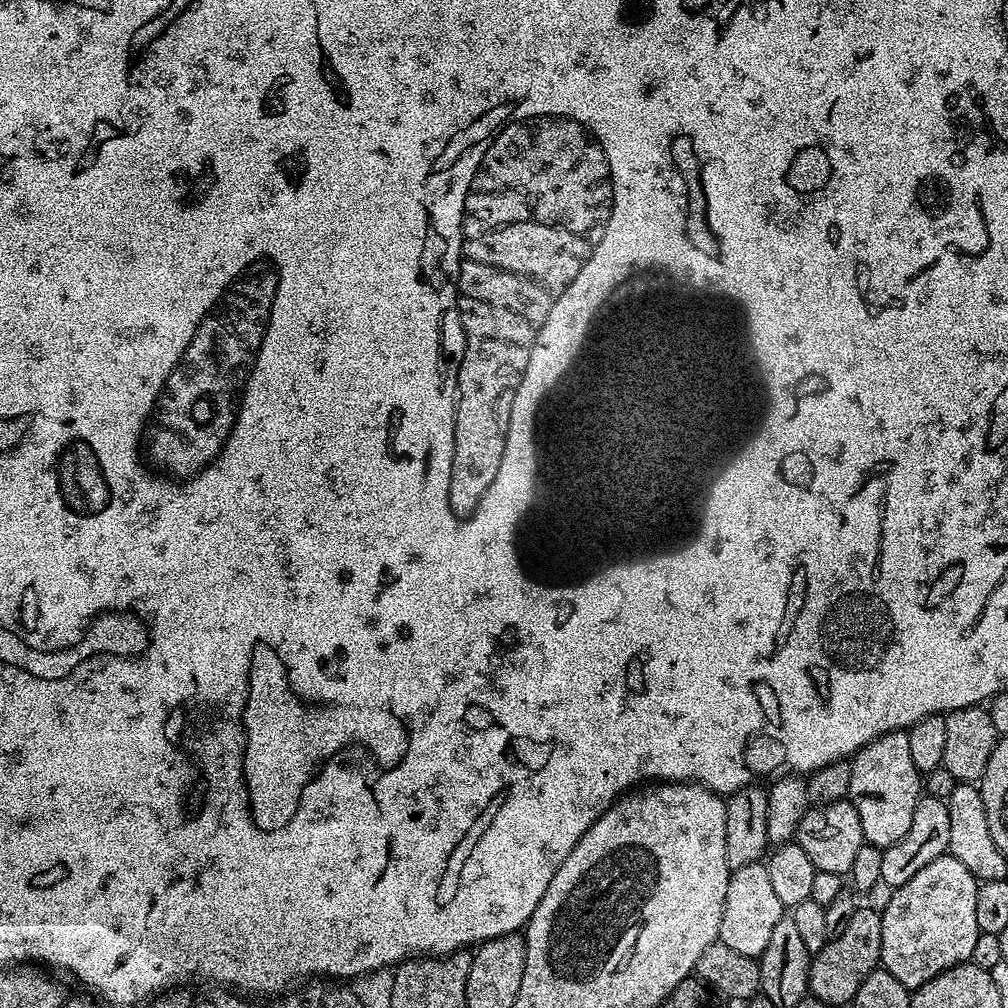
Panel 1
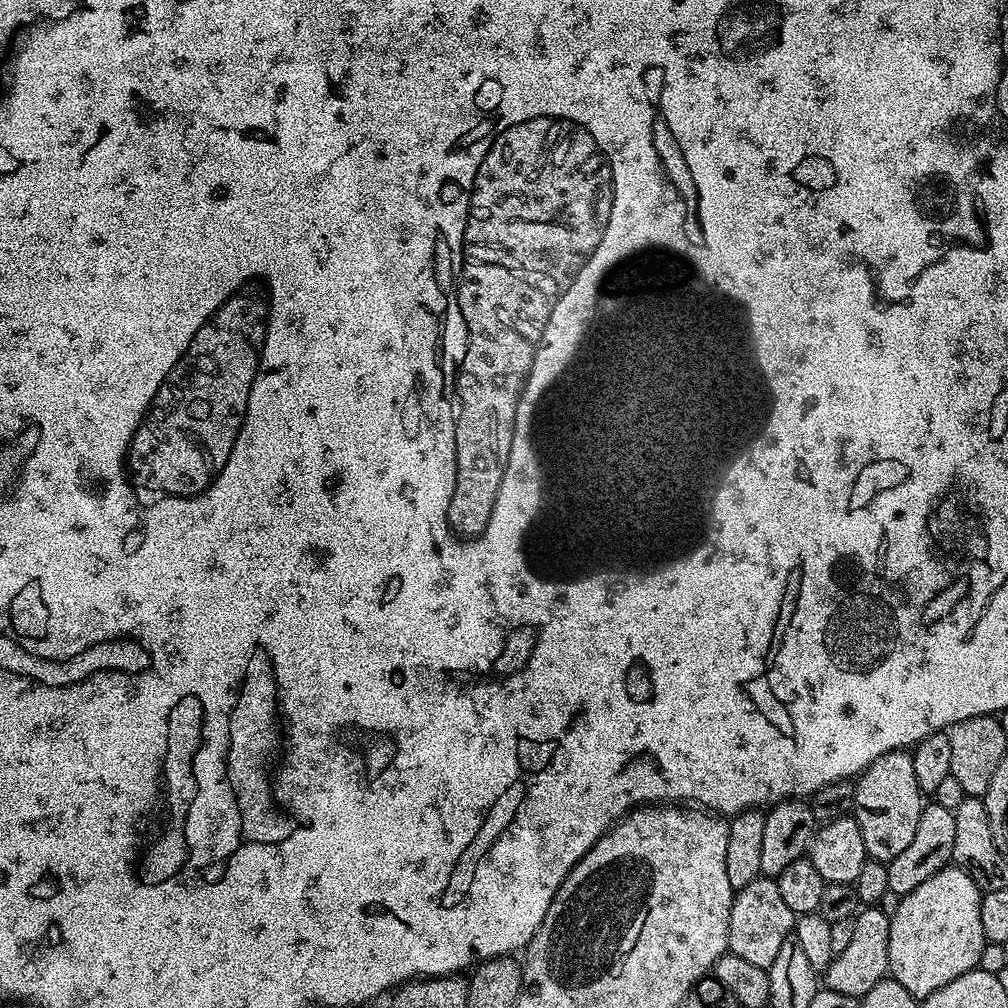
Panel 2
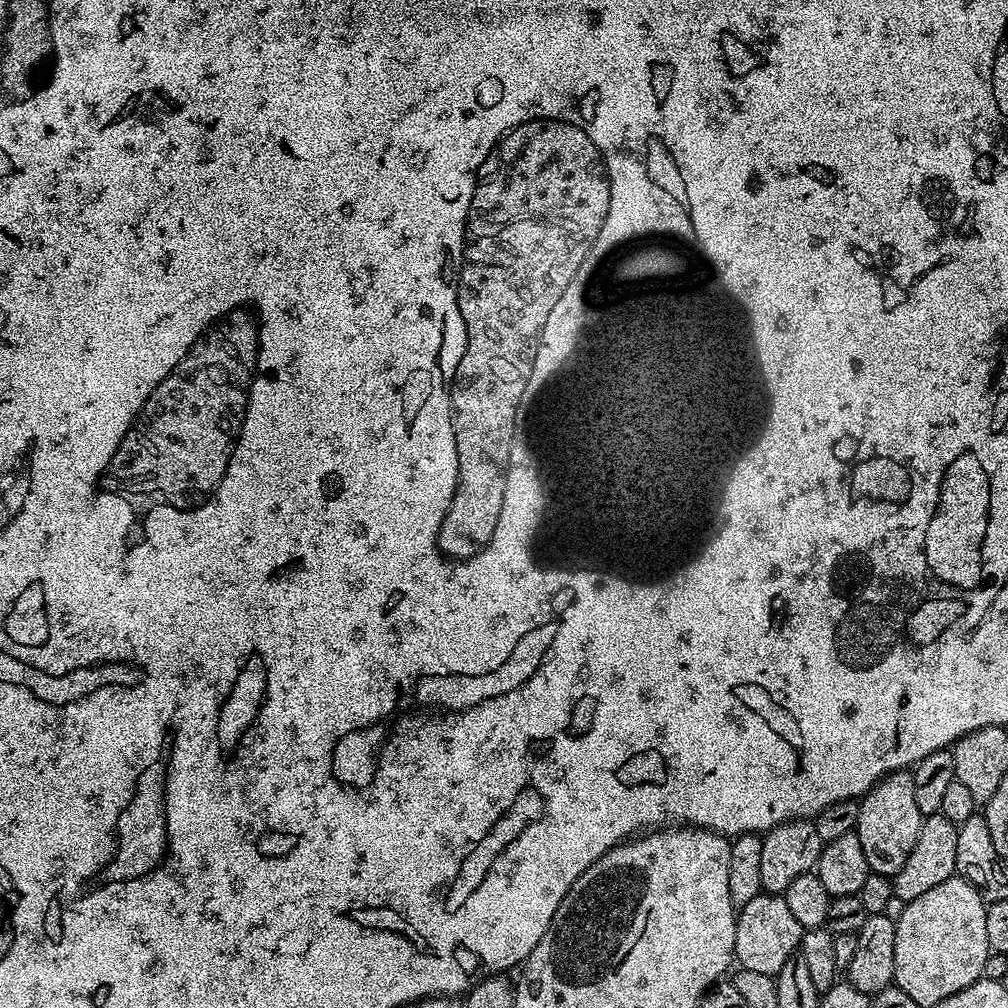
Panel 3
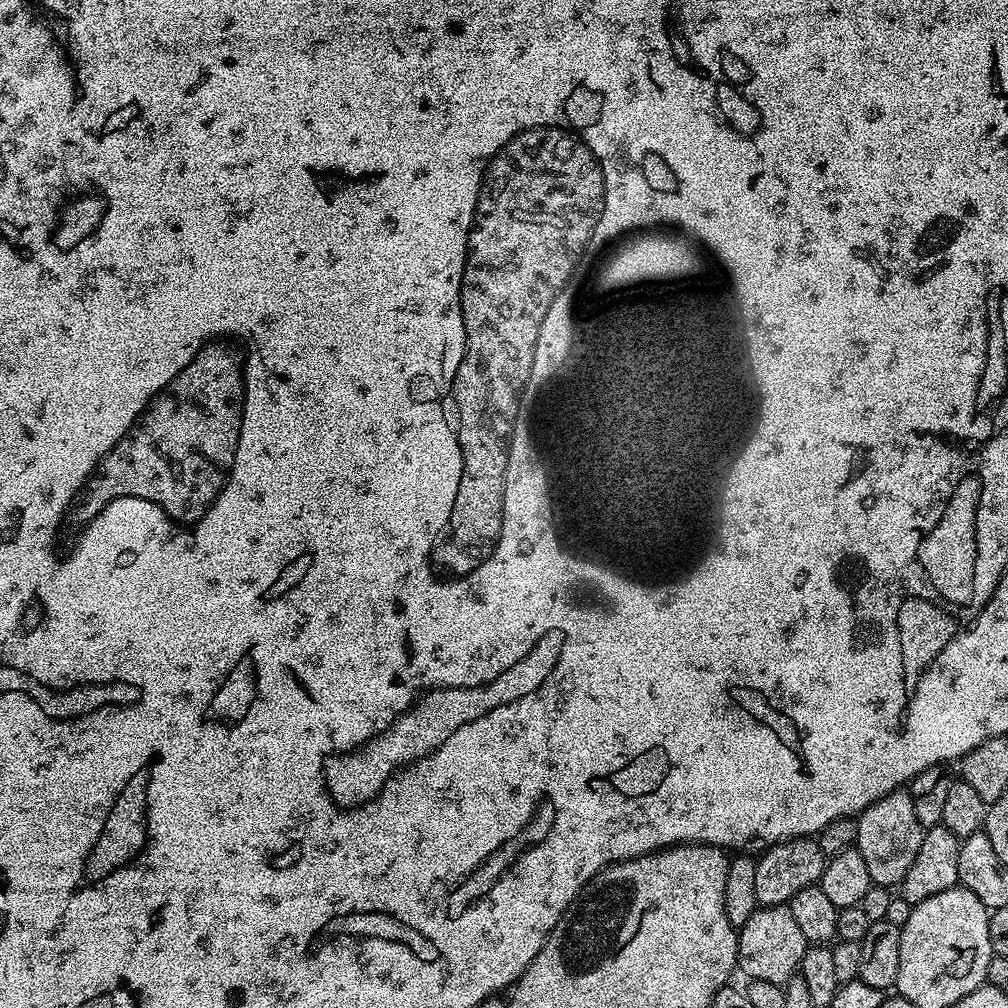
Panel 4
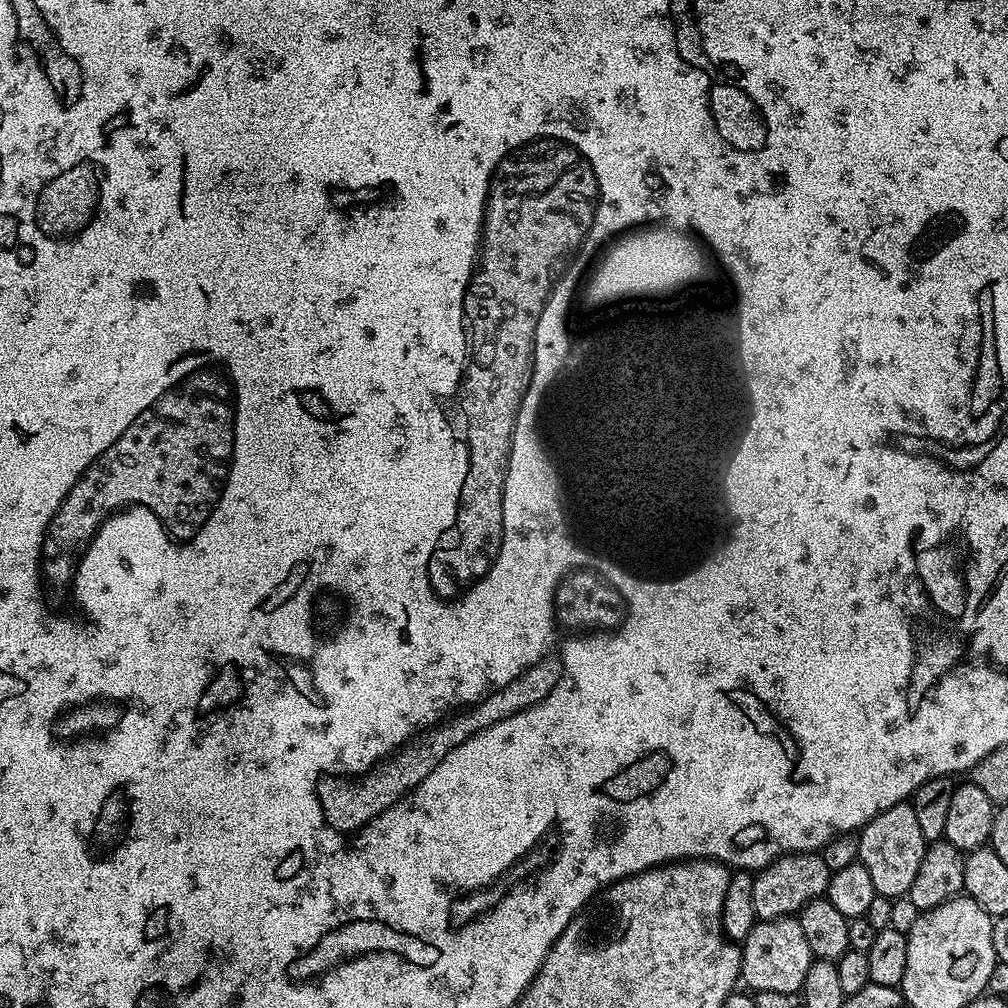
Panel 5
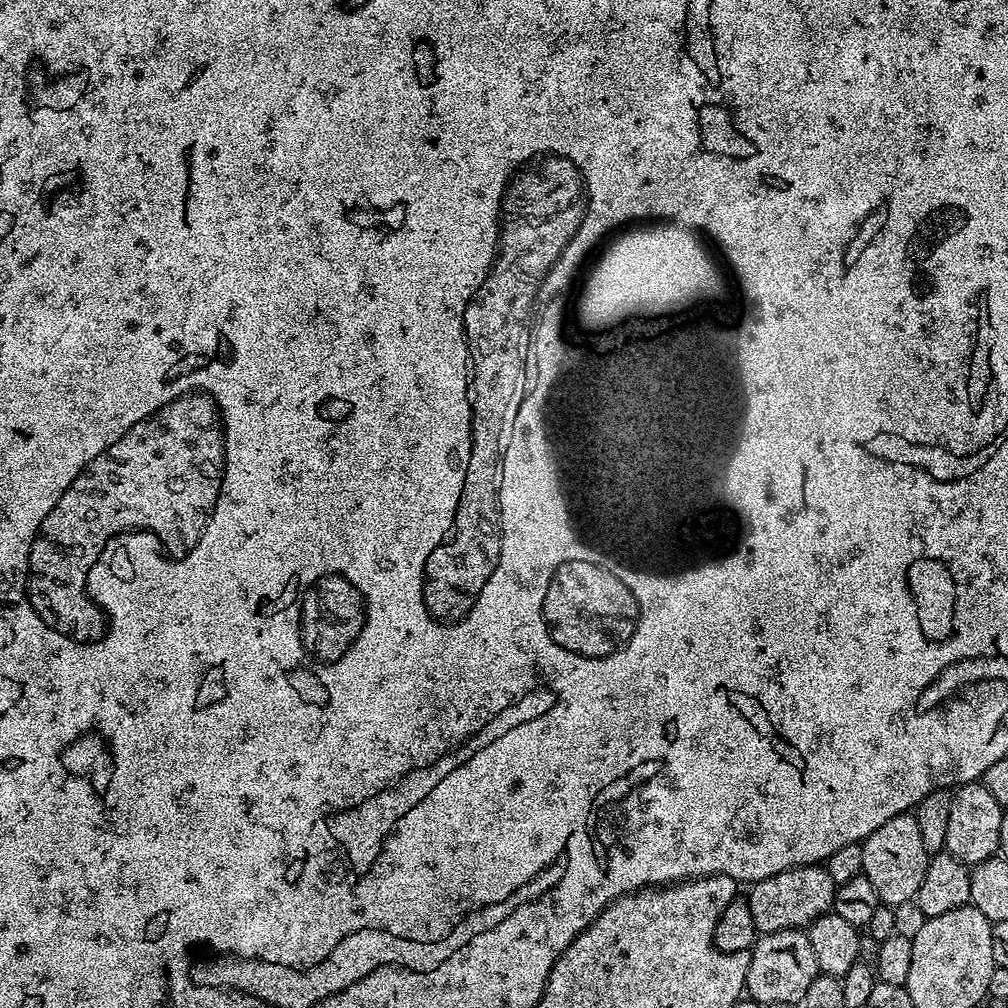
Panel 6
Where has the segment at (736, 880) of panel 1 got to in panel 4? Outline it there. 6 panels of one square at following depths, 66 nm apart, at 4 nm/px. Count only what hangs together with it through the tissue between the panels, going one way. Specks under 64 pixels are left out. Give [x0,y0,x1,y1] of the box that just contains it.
[736,906,809,985]

